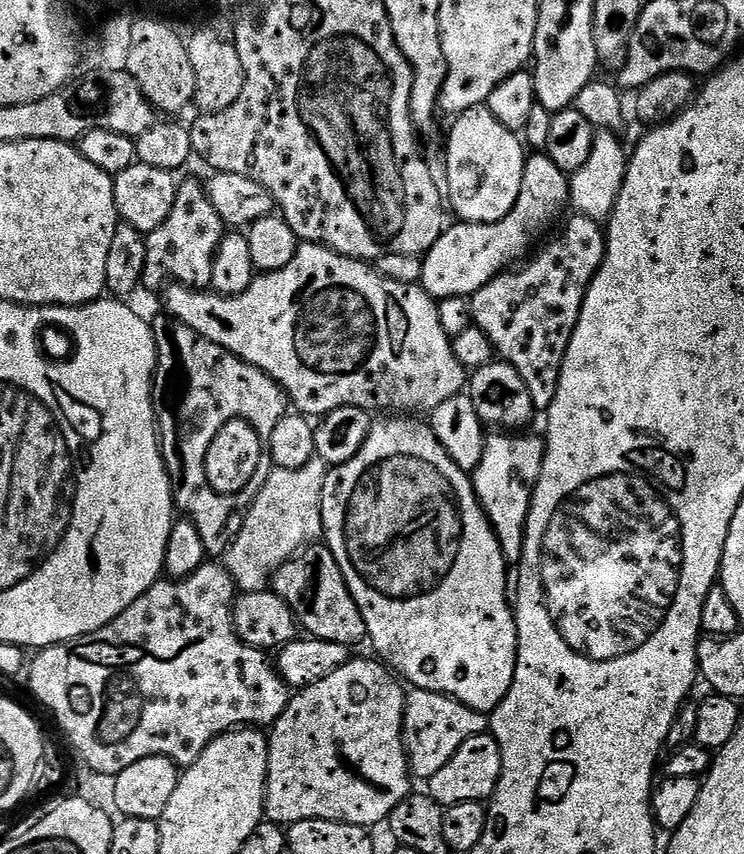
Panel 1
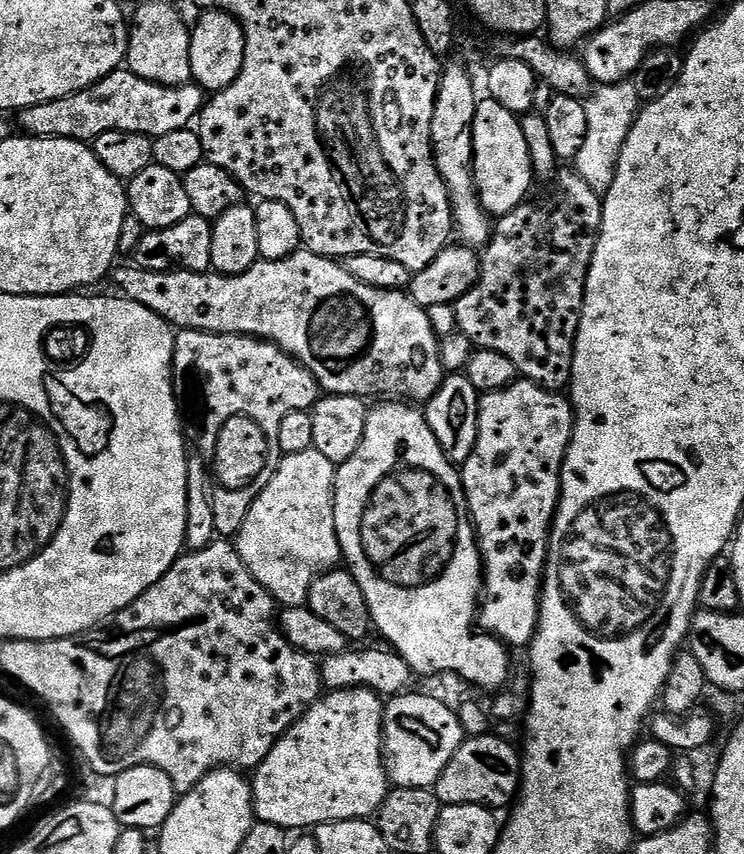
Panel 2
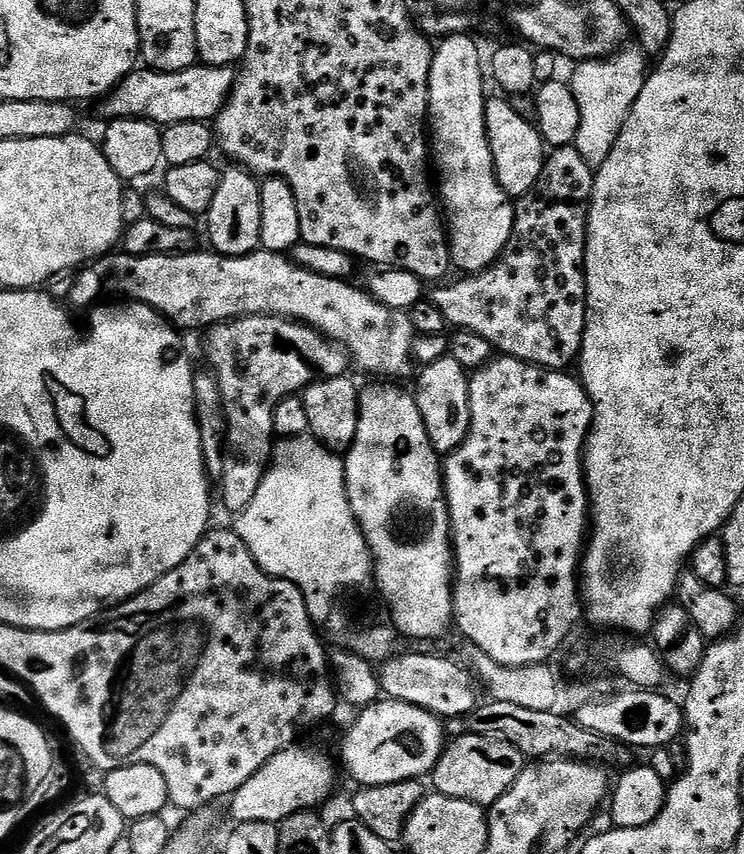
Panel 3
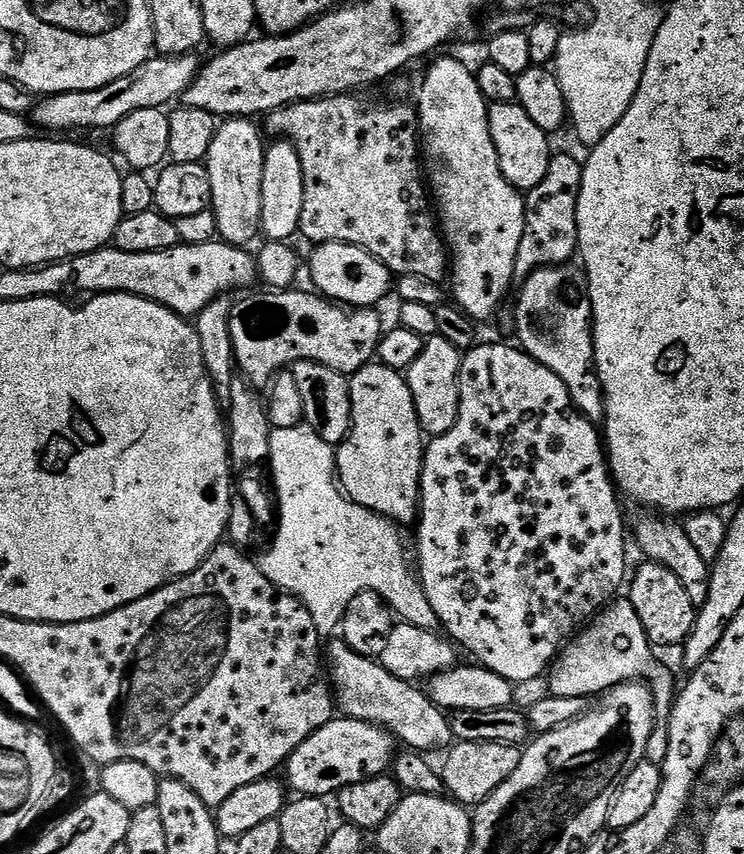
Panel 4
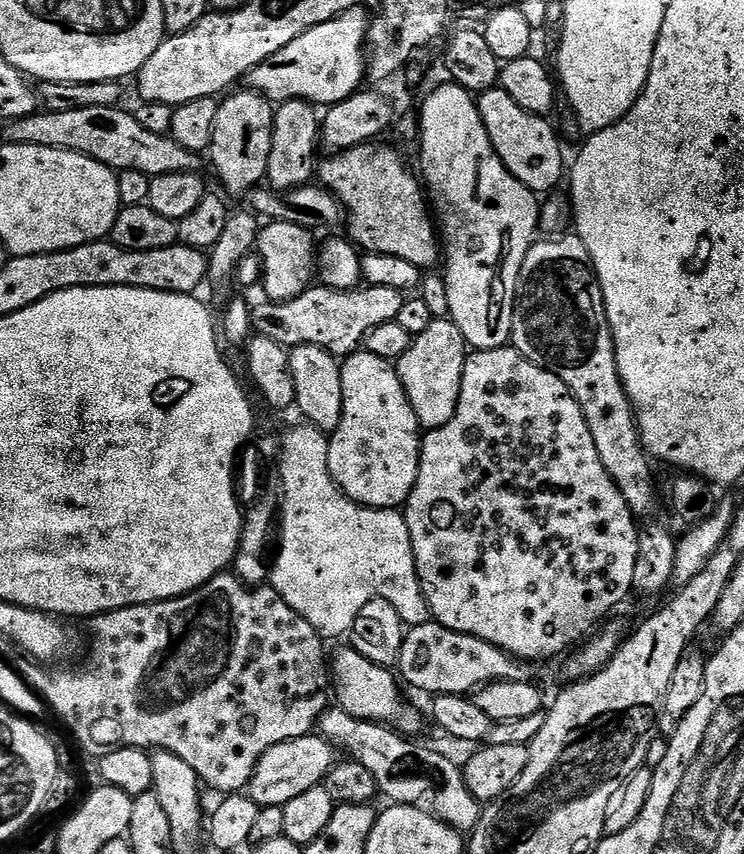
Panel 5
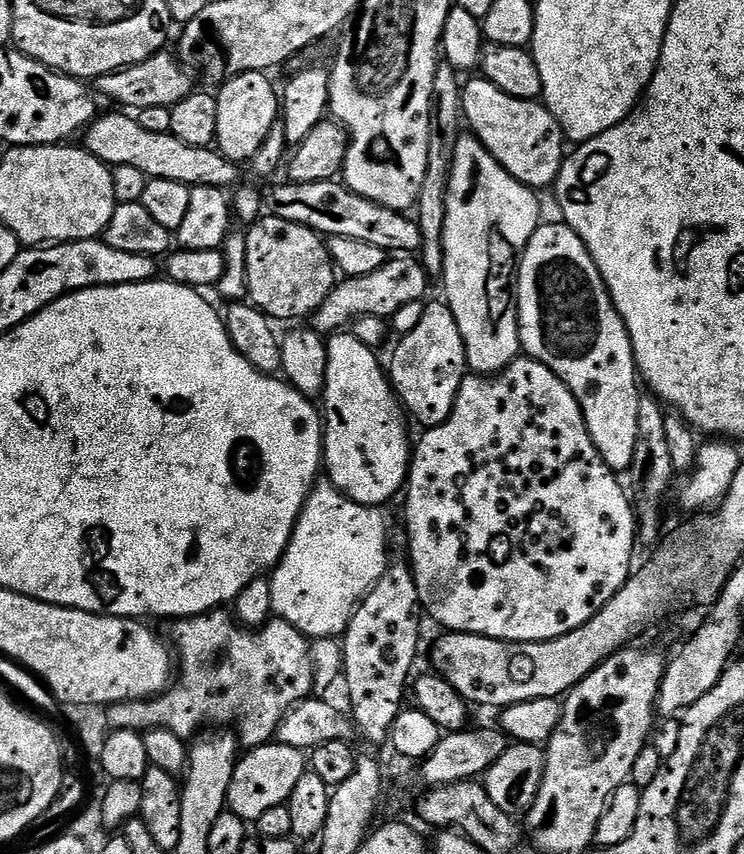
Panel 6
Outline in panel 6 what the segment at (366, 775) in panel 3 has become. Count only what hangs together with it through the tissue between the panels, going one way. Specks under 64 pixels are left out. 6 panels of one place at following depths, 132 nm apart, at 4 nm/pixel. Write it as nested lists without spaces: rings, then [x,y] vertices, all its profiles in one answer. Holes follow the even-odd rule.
[[[279,742],[262,744],[244,755],[239,757],[234,778],[230,782],[228,808],[238,818],[255,822],[262,818],[265,810],[270,810],[270,806],[288,803],[290,794],[294,794],[294,786],[298,786],[298,778],[302,778],[306,770],[306,756],[301,749]]]

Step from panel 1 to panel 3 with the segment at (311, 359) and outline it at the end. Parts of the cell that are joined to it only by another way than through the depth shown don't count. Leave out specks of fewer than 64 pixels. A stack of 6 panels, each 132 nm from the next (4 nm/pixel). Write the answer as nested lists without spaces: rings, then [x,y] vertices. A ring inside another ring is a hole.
[[[211,250],[200,251],[183,252],[181,256],[102,256],[77,275],[81,276],[72,284],[72,304],[76,308],[91,309],[103,301],[100,300],[103,296],[120,296],[116,298],[127,298],[148,305],[180,330],[207,330],[213,324],[238,320],[241,316],[282,316],[311,328],[325,341],[339,346],[350,357],[354,368],[360,372],[369,372],[372,378],[396,378],[392,376],[404,376],[414,368],[414,333],[412,318],[407,311],[379,304],[363,287],[355,288],[355,283],[322,278],[322,274],[299,268],[284,254],[257,250],[248,256],[218,256]]]

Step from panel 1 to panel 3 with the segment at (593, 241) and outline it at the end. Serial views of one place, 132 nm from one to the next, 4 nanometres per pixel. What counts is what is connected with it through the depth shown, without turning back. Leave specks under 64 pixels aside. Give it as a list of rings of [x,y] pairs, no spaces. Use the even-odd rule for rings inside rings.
[[[575,146],[554,148],[545,155],[544,169],[542,170],[542,174],[538,174],[538,182],[534,182],[534,186],[530,186],[530,190],[526,190],[526,194],[522,194],[515,201],[516,217],[514,218],[512,233],[504,247],[504,253],[489,268],[484,268],[478,273],[468,274],[460,278],[464,280],[456,280],[453,284],[444,282],[439,286],[433,287],[436,289],[430,293],[430,299],[434,306],[438,306],[438,310],[442,310],[442,318],[445,325],[451,326],[453,329],[470,331],[478,337],[484,338],[501,356],[513,356],[527,364],[533,364],[539,368],[549,368],[551,372],[563,372],[571,369],[571,364],[573,367],[577,363],[580,347],[582,346],[582,338],[584,337],[584,323],[588,320],[586,318],[586,310],[584,309],[584,303],[586,302],[584,244],[588,241],[588,202],[592,199],[593,175],[594,169],[588,165],[586,158],[582,158],[582,154],[578,154]]]

